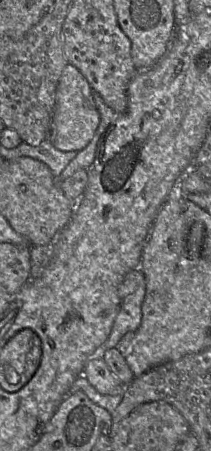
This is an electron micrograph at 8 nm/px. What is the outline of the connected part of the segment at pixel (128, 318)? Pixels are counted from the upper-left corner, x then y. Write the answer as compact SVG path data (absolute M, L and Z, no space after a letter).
M145 280L121 302L107 341L90 357L102 358L104 351L116 348L121 338L128 332L136 332L141 324L142 304L146 293Z

